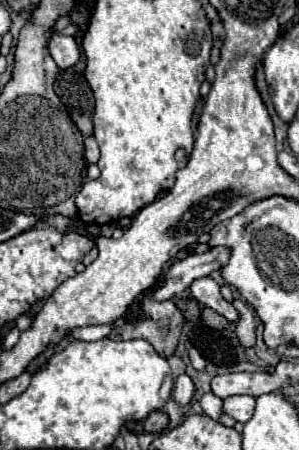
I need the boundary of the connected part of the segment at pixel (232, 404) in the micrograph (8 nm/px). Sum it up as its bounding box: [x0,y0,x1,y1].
[223,396,255,424]

